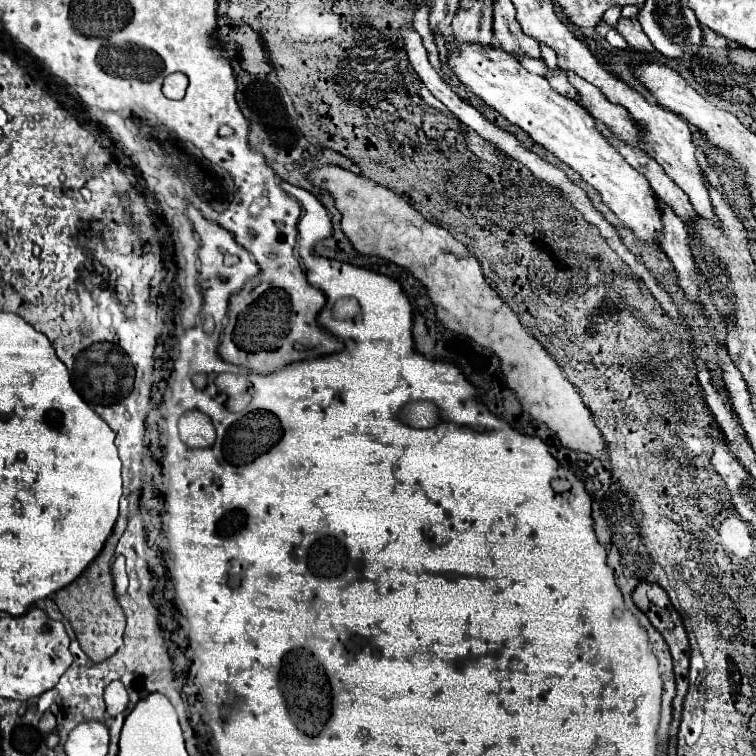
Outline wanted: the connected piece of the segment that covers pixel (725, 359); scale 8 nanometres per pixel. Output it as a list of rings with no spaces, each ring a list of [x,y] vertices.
[[[719,346],[719,360],[723,364],[723,378],[725,378],[725,386],[729,394],[749,394],[747,386],[743,384],[743,378],[739,376],[739,370],[735,368],[735,364],[731,364],[731,358],[727,356],[725,346]]]

